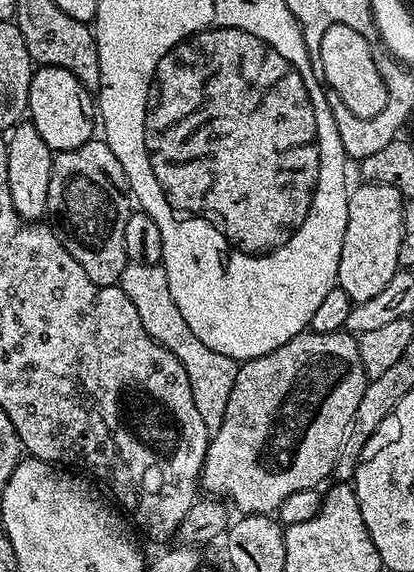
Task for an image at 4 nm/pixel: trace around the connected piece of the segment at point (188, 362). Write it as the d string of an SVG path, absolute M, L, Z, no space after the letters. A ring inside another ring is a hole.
M129 262L118 285L122 292L126 292L130 304L134 304L138 320L142 320L142 328L146 328L154 341L174 352L182 368L186 368L186 380L190 380L190 392L194 392L194 408L198 408L202 424L206 424L209 432L222 428L222 416L226 416L226 404L234 388L234 376L238 376L240 371L237 359L222 356L222 352L214 352L214 348L206 348L206 344L202 344L202 340L190 332L190 324L182 320L182 312L178 312L178 304L174 304L174 296L170 296L170 280L166 280L163 265Z

